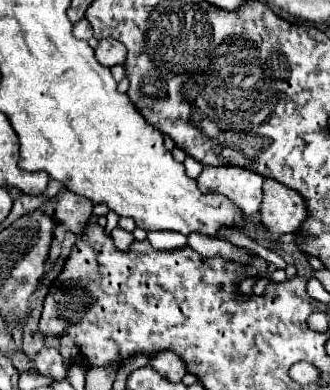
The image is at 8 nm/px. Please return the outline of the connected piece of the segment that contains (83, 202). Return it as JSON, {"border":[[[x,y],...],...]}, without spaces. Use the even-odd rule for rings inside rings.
{"border":[[[62,190],[56,198],[48,200],[42,206],[42,212],[52,214],[58,222],[62,222],[66,226],[68,232],[72,234],[82,234],[84,228],[88,226],[90,218],[92,218],[92,210],[94,204],[90,204],[90,200],[86,200],[84,196],[78,196],[70,190]]]}

